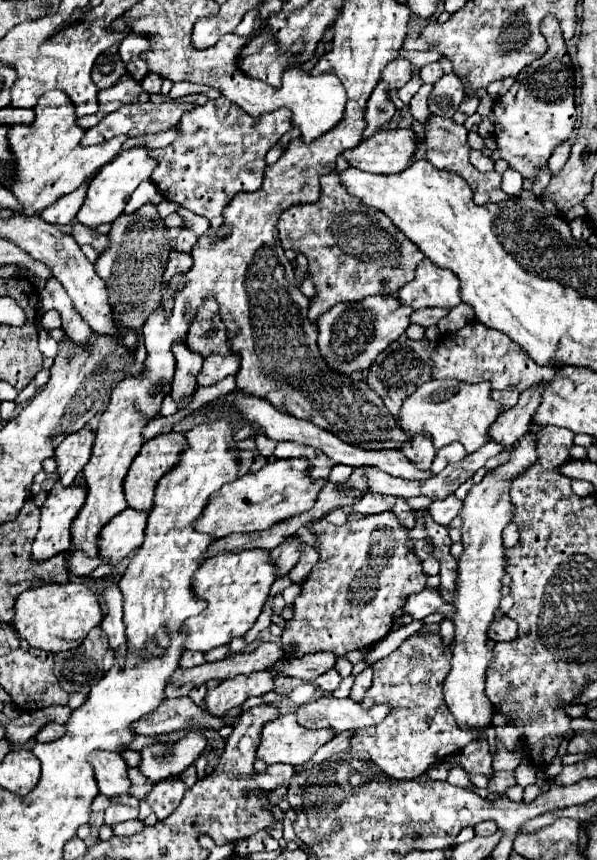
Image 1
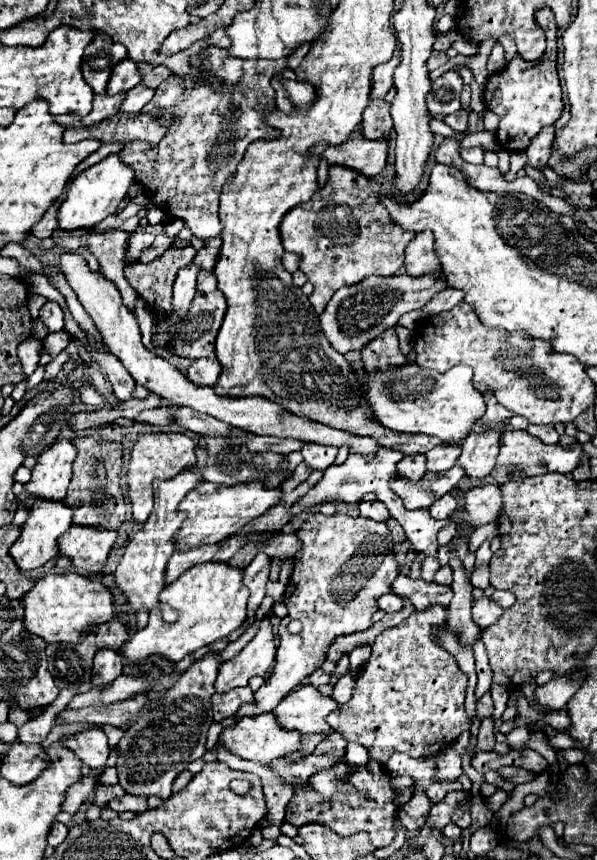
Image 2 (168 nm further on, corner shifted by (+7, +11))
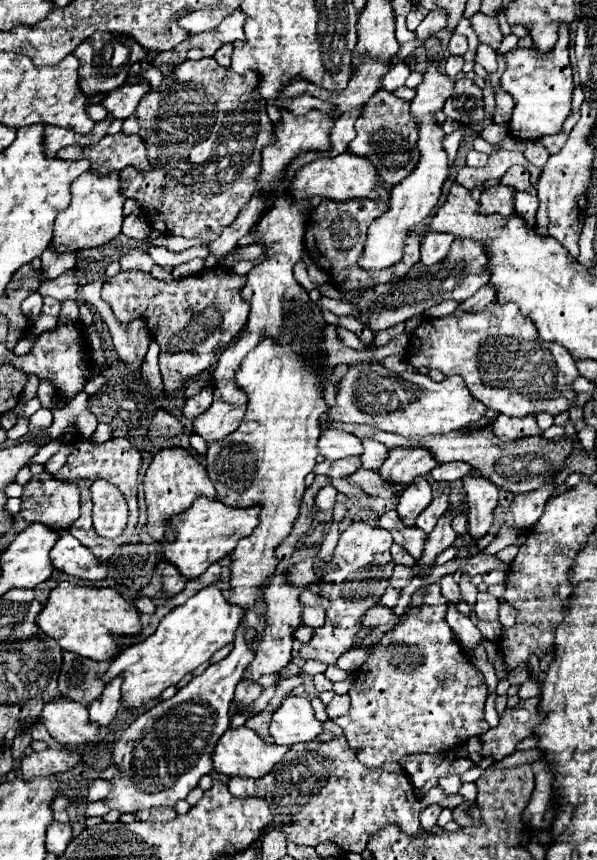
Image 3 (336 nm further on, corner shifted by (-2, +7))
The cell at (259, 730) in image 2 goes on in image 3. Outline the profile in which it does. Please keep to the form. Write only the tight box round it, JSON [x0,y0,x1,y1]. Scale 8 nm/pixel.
[214,726,288,778]

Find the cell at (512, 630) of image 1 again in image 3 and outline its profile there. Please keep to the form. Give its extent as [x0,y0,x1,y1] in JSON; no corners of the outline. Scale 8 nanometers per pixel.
[476,592,498,620]

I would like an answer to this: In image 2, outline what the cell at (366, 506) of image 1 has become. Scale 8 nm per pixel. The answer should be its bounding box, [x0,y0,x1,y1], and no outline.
[359,502,389,522]

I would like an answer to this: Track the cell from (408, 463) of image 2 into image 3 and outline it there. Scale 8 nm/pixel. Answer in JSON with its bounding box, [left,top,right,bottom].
[398,476,432,526]

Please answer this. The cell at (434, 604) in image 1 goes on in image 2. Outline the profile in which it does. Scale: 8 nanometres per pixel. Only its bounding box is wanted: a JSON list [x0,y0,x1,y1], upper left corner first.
[377,592,403,612]

